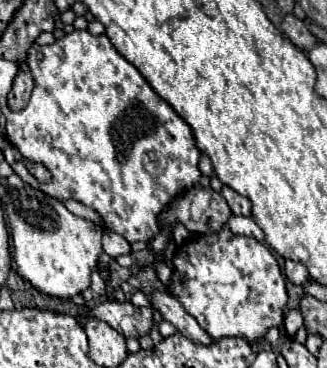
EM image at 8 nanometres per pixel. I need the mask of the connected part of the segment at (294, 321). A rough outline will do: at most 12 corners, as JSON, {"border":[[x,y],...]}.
{"border":[[291,309],[285,317],[285,333],[293,339],[303,325],[299,309]]}

